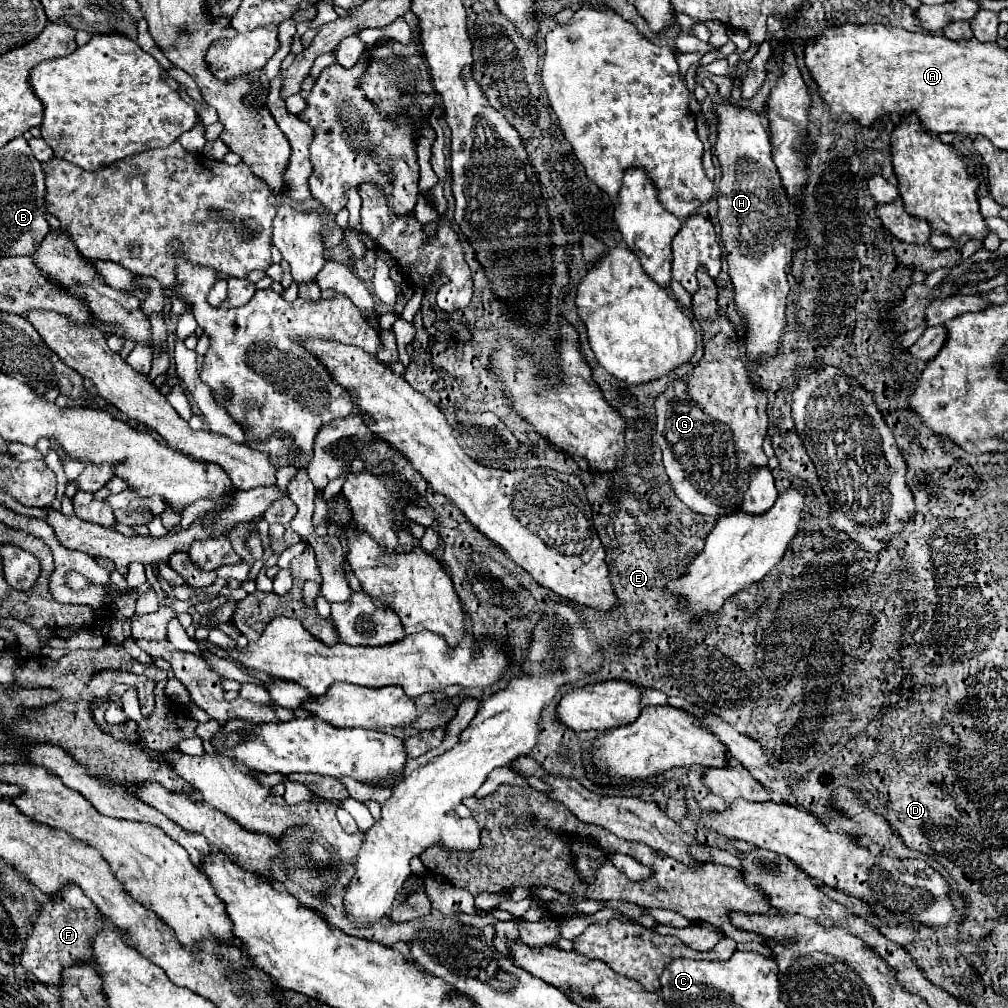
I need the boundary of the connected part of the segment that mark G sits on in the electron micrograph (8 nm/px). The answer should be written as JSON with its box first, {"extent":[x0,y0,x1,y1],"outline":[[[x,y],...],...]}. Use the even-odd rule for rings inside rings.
{"extent":[656,317,768,517],"outline":[[[720,317],[720,333],[704,343],[704,357],[688,373],[688,377],[672,383],[666,393],[656,399],[656,417],[658,417],[658,445],[664,453],[664,467],[670,477],[672,491],[678,499],[698,515],[724,517],[740,509],[744,491],[748,487],[750,471],[754,467],[768,465],[768,457],[762,451],[762,443],[768,431],[768,413],[766,413],[766,393],[758,391],[750,379],[748,371],[738,355],[738,335],[728,317]],[[708,361],[714,363],[714,369],[708,369]]]}

